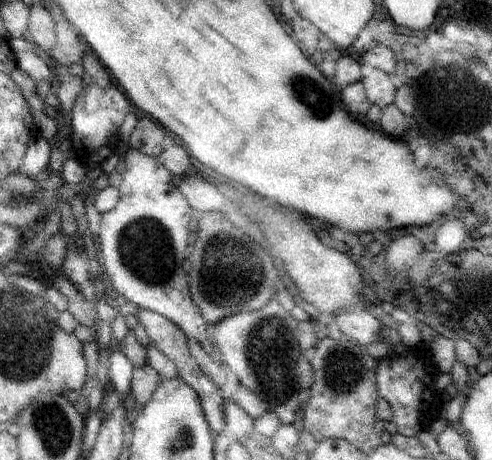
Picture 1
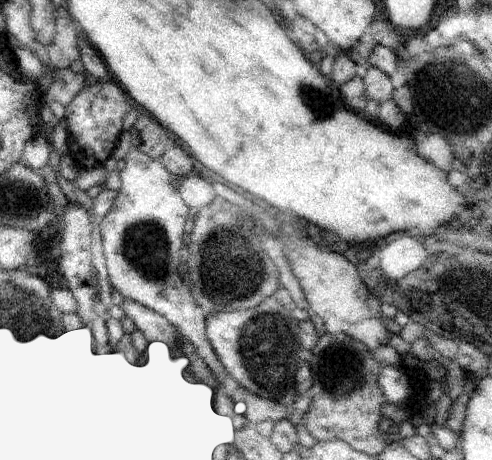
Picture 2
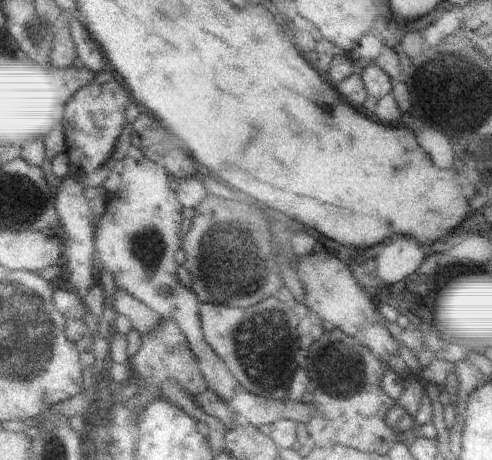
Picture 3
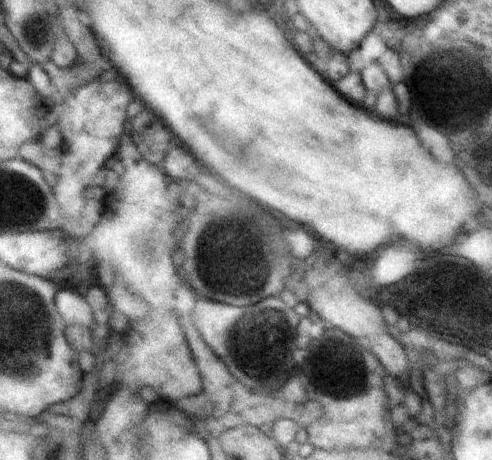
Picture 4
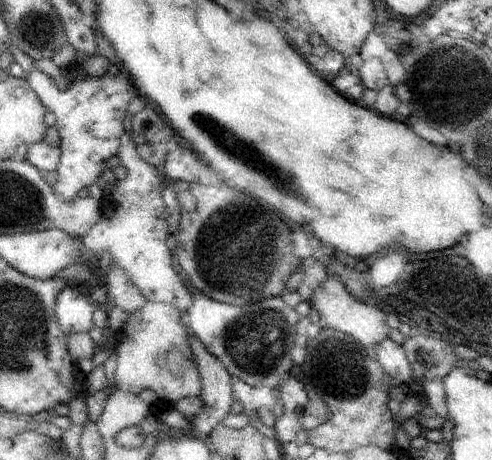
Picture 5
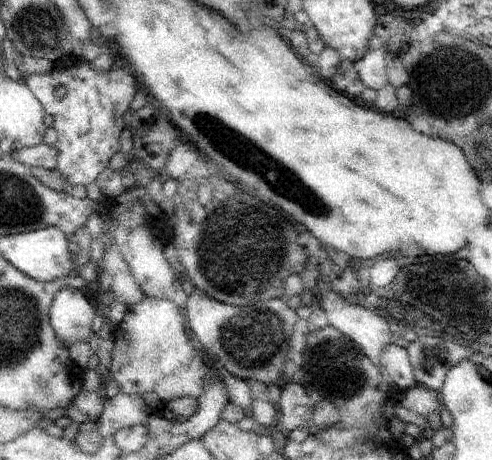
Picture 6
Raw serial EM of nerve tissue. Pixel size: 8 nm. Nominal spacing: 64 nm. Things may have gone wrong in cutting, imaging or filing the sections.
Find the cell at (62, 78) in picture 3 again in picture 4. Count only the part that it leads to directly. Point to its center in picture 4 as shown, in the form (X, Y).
(65, 80)

